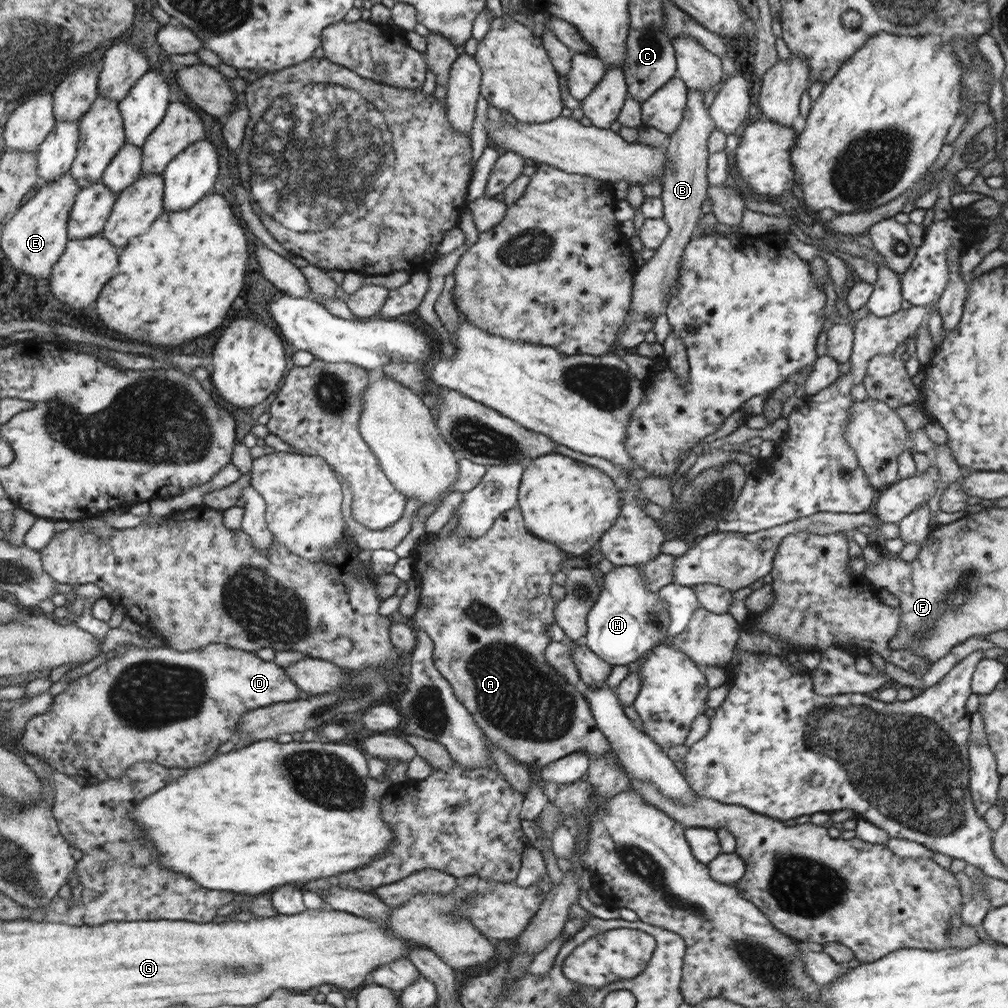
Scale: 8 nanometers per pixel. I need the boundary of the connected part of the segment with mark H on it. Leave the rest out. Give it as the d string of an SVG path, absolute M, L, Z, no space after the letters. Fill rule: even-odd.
M640 565L613 567L603 575L603 585L588 612L588 634L583 636L582 642L611 666L633 667L651 648L666 643L666 626L670 625L666 604L657 591L644 588Z

